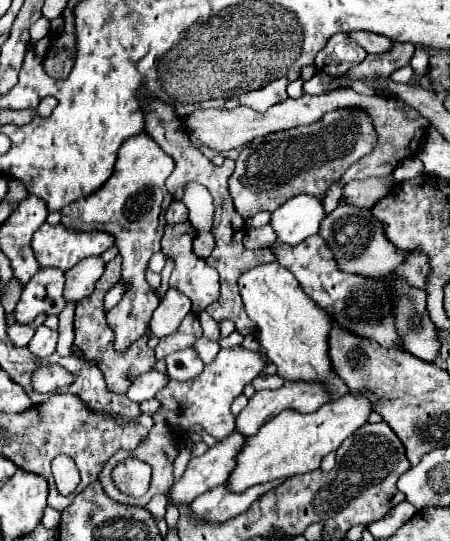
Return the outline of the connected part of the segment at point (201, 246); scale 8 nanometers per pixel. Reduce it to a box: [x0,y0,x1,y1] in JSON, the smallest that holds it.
[194,231,215,259]

